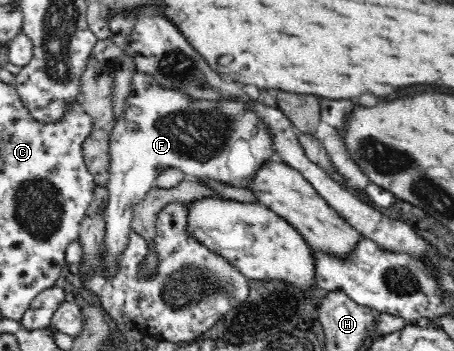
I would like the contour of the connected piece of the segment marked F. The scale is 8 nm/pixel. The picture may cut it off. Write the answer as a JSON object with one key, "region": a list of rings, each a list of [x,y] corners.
{"region":[[[134,71],[130,81],[130,93],[126,97],[124,113],[116,119],[108,141],[108,157],[110,158],[110,177],[106,185],[107,203],[103,213],[106,219],[106,235],[103,242],[106,266],[112,268],[114,261],[124,252],[129,243],[129,234],[133,231],[132,219],[134,207],[145,198],[149,189],[155,186],[155,181],[162,171],[176,168],[184,172],[187,179],[206,182],[220,182],[232,187],[248,188],[256,172],[266,162],[284,162],[275,150],[273,133],[253,109],[258,99],[194,99],[179,89],[166,89],[143,71]]]}

